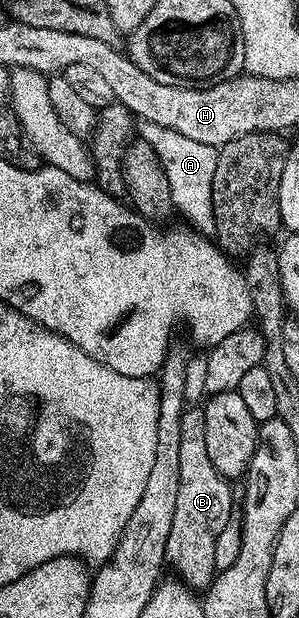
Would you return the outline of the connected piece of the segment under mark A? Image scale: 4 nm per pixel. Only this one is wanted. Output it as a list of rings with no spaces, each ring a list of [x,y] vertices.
[[[148,121],[138,124],[137,133],[140,140],[149,143],[165,168],[169,180],[171,204],[177,213],[181,213],[197,233],[211,237],[216,234],[216,221],[212,203],[213,175],[217,167],[218,148],[213,145],[200,143],[180,135],[167,127],[157,127]]]

